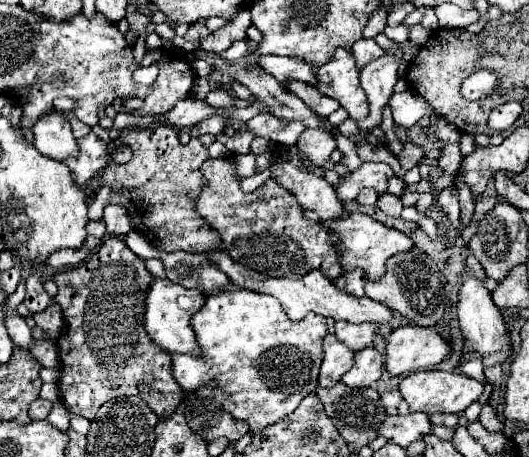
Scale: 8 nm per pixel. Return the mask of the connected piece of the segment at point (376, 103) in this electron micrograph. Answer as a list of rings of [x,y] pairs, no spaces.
[[[396,45],[392,49],[386,49],[380,59],[374,59],[360,69],[360,85],[370,101],[368,117],[358,121],[360,129],[370,131],[380,125],[382,107],[388,103],[390,95],[394,93],[400,59],[402,59],[402,47]]]

